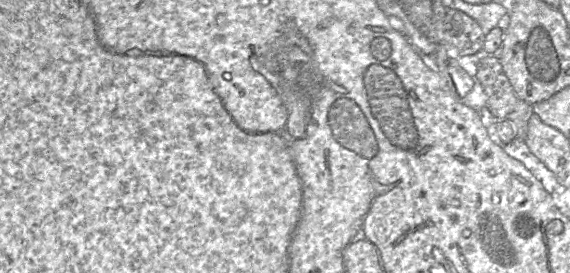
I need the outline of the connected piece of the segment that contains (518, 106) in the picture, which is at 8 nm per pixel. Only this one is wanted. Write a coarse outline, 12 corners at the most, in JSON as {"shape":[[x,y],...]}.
{"shape":[[498,56],[478,63],[485,115],[508,120],[525,141],[533,105],[520,99]]}

